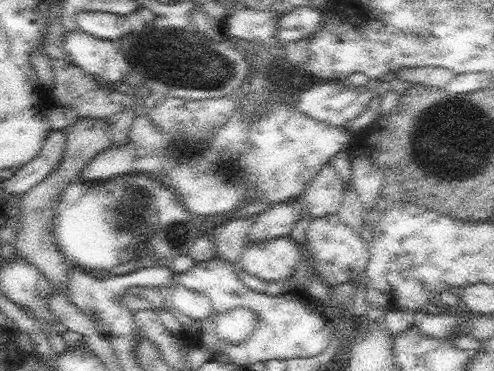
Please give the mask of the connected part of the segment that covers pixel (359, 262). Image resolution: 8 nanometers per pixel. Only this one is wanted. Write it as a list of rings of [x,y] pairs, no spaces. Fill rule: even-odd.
[[[338,213],[312,219],[305,236],[307,240],[304,249],[312,257],[318,276],[330,286],[358,280],[369,264],[371,244],[368,244],[356,229],[346,226]]]

